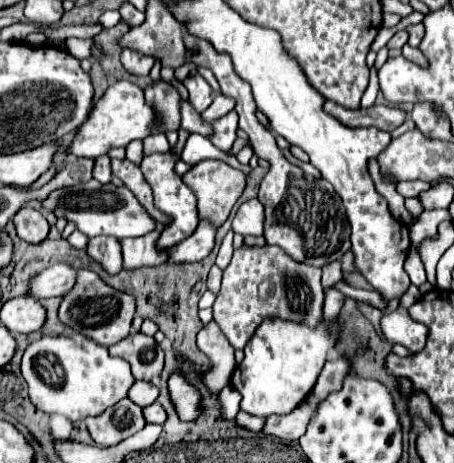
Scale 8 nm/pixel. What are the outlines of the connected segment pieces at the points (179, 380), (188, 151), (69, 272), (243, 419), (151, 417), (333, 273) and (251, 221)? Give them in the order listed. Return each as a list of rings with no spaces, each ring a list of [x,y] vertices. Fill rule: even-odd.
[[[176,371],[168,379],[168,389],[170,389],[170,397],[172,397],[172,403],[176,405],[176,411],[178,411],[180,419],[182,421],[194,421],[198,417],[200,395],[192,387],[192,383],[186,381],[180,371]]]
[[[192,133],[192,135],[188,137],[188,141],[186,141],[186,145],[184,145],[182,161],[188,163],[188,165],[194,165],[194,163],[198,163],[198,161],[202,161],[202,159],[222,159],[222,161],[226,161],[228,165],[242,170],[244,174],[252,171],[249,165],[240,165],[236,157],[230,157],[230,155],[226,155],[224,151],[216,149],[204,135]]]
[[[66,263],[52,265],[30,277],[28,295],[34,299],[62,297],[74,285],[74,275],[76,275],[76,269],[72,269]]]
[[[240,411],[240,413],[236,415],[234,423],[236,423],[238,427],[242,427],[242,429],[248,429],[248,431],[258,433],[258,431],[262,429],[264,419],[258,419],[258,417],[252,417],[252,415],[246,415],[246,413],[242,413],[242,411]]]
[[[156,401],[156,403],[148,405],[148,407],[144,407],[144,419],[146,419],[146,423],[160,423],[162,425],[166,421],[166,411]]]
[[[332,261],[328,265],[322,267],[322,285],[324,287],[332,287],[334,283],[342,281],[342,269],[340,269],[340,261]]]
[[[254,197],[240,205],[240,209],[232,219],[232,229],[234,233],[240,235],[262,235],[262,221],[264,221],[264,207]]]

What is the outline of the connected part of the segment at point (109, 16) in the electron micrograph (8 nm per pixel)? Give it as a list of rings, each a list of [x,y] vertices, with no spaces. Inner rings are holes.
[[[108,10],[102,14],[98,22],[103,29],[112,28],[121,21],[121,15],[118,10]]]

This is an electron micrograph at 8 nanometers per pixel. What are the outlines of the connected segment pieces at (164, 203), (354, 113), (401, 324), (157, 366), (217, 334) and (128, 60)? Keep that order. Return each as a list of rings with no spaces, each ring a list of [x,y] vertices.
[[[152,153],[152,155],[144,157],[140,163],[142,175],[144,175],[146,183],[152,187],[152,197],[154,197],[156,209],[160,209],[164,215],[170,217],[170,221],[164,225],[164,229],[156,241],[156,247],[170,247],[174,243],[180,243],[198,225],[198,211],[196,211],[194,193],[190,193],[190,187],[186,187],[182,183],[182,177],[174,173],[174,163],[176,163],[176,157],[172,157],[172,153]]]
[[[330,99],[324,101],[324,111],[328,115],[334,115],[334,119],[342,121],[346,127],[378,127],[384,131],[396,129],[406,119],[406,113],[394,107],[372,105],[368,109],[346,109]]]
[[[412,285],[400,299],[400,307],[388,315],[382,317],[380,325],[382,325],[382,333],[384,337],[390,341],[390,343],[398,343],[402,347],[406,347],[408,351],[420,351],[426,343],[426,335],[428,335],[428,329],[422,325],[422,323],[416,323],[412,321],[406,311],[408,307],[420,299],[422,293],[416,289],[416,285]]]
[[[136,333],[136,335],[126,337],[120,343],[112,345],[108,351],[130,363],[134,379],[152,381],[154,377],[158,377],[162,373],[164,351],[148,335]]]
[[[214,321],[204,325],[198,333],[198,349],[210,359],[210,369],[204,371],[200,379],[208,387],[210,395],[214,395],[222,391],[224,385],[228,385],[230,381],[230,375],[236,367],[234,349],[230,347],[228,339],[222,335],[220,327]]]
[[[122,51],[122,57],[120,57],[124,69],[132,75],[138,75],[138,77],[146,77],[154,65],[154,59],[150,57],[144,57],[144,55],[138,55],[134,51]]]

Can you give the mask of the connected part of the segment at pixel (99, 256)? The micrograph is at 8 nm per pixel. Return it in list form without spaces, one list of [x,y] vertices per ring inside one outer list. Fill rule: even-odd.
[[[92,237],[86,253],[108,273],[116,275],[122,269],[122,253],[118,247],[118,241],[112,237]]]

